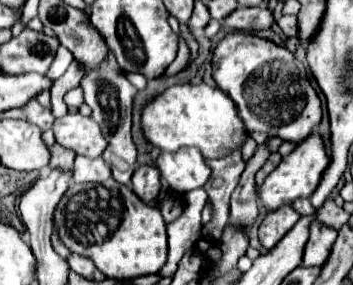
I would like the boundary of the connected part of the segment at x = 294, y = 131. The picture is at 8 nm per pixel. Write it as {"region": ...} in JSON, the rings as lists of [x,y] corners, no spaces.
{"region":[[[244,31],[228,33],[216,45],[216,49],[212,53],[212,77],[214,77],[216,85],[224,93],[228,93],[228,97],[234,101],[238,117],[242,119],[248,135],[254,137],[256,143],[268,141],[272,137],[282,137],[284,141],[292,141],[292,143],[304,141],[304,137],[308,137],[308,133],[312,133],[312,129],[322,119],[320,97],[314,91],[314,87],[310,85],[304,65],[286,47],[280,47],[268,39],[258,37],[258,35],[244,33]]]}

